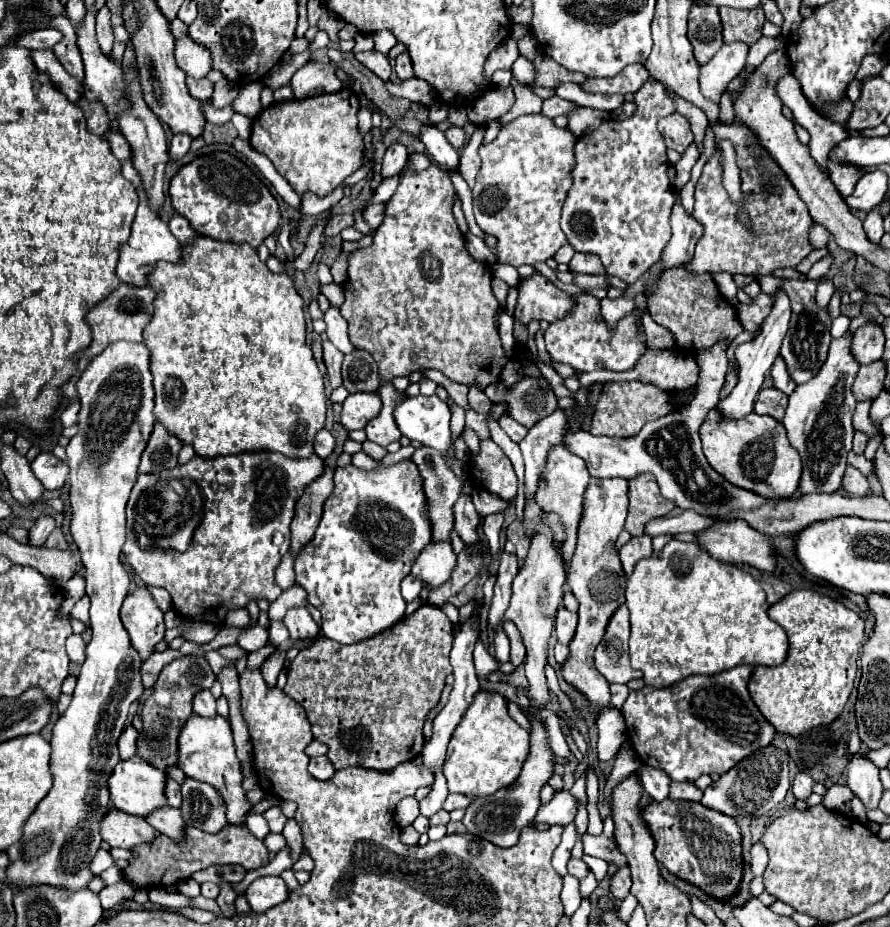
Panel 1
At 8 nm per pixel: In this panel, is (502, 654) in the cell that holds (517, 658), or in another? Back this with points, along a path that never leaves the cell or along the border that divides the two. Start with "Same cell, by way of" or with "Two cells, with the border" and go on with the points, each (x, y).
Two cells, with the border (501, 630), (504, 631), (504, 633), (508, 636), (510, 642), (509, 661)

